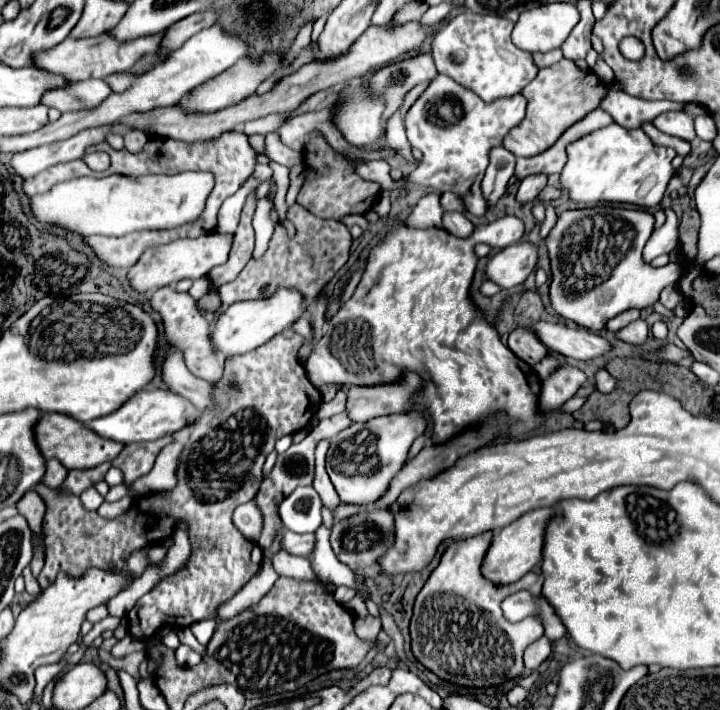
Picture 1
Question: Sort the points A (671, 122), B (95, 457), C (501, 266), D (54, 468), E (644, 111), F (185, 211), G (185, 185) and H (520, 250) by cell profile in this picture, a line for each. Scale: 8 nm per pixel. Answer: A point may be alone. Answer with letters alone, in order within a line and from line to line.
A
B
C H
D
E
F G

